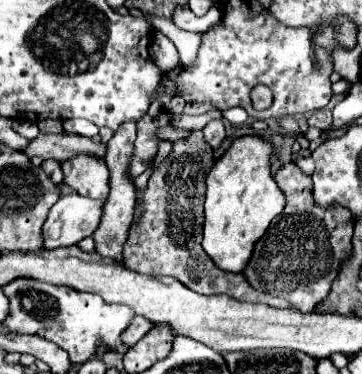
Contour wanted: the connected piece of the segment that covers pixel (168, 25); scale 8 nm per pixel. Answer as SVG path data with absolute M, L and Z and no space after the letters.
M147 16L149 22L153 22L153 26L163 32L167 38L171 38L181 54L181 64L185 68L191 68L197 60L197 50L199 50L199 44L201 44L201 36L199 32L185 32L181 28L177 28L173 22L167 22L167 20L157 20L157 18L151 18Z

